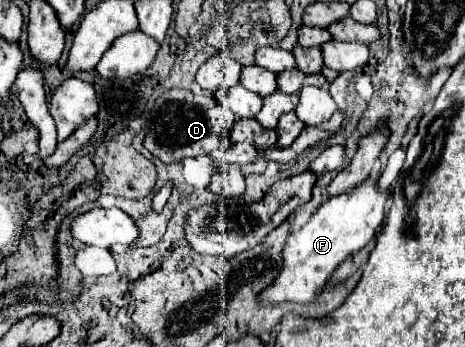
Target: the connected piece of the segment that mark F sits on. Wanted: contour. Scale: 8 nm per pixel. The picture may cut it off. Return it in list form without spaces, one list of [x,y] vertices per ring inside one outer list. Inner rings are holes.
[[[376,172],[360,182],[354,190],[348,190],[340,196],[332,196],[326,200],[310,220],[296,232],[288,236],[284,248],[284,264],[278,278],[260,294],[262,304],[282,304],[282,302],[312,302],[320,294],[322,286],[330,280],[330,274],[338,268],[346,256],[356,254],[368,240],[376,234],[378,226],[386,216],[386,202],[390,198],[390,190],[378,186]]]

